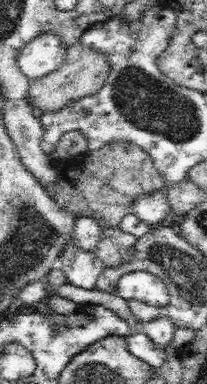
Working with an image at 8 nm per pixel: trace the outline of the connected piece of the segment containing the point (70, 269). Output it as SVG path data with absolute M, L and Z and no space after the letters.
M73 239L69 241L61 253L61 260L63 265L61 269L68 278L67 283L84 289L94 289L97 279L105 270L104 262L95 251L86 252L76 246Z

